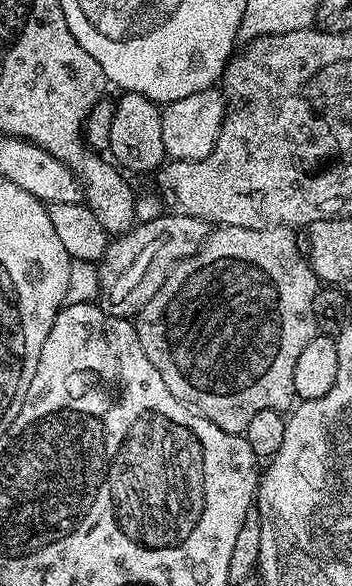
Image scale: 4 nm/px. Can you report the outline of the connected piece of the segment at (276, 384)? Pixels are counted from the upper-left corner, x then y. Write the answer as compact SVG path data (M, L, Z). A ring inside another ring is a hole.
M223 226L215 229L202 243L201 248L190 258L178 262L170 269L170 274L164 280L160 292L144 304L144 308L133 319L134 330L140 340L140 348L144 348L144 356L152 360L152 368L160 372L160 380L168 384L168 392L185 402L191 410L198 411L205 416L216 428L220 428L229 434L245 435L252 416L259 412L277 410L286 412L295 405L296 395L294 393L294 381L292 372L296 372L296 359L300 352L304 352L304 344L316 337L314 321L313 301L316 300L320 289L320 280L314 275L309 261L298 251L298 242L294 239L295 231L289 226L269 226L263 230L256 228L244 228L243 226Z

